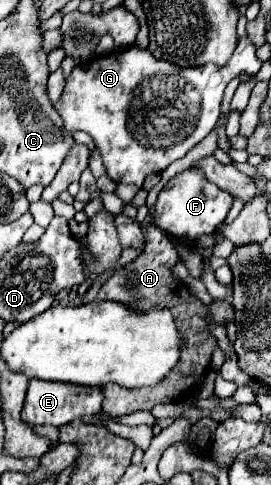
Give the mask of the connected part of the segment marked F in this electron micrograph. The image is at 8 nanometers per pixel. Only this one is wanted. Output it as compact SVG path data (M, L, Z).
M189 168L165 184L155 204L155 218L157 218L157 226L173 234L177 240L193 242L203 234L215 232L229 214L231 204L233 198L229 196L229 192L223 192L213 182L209 182L203 170Z

